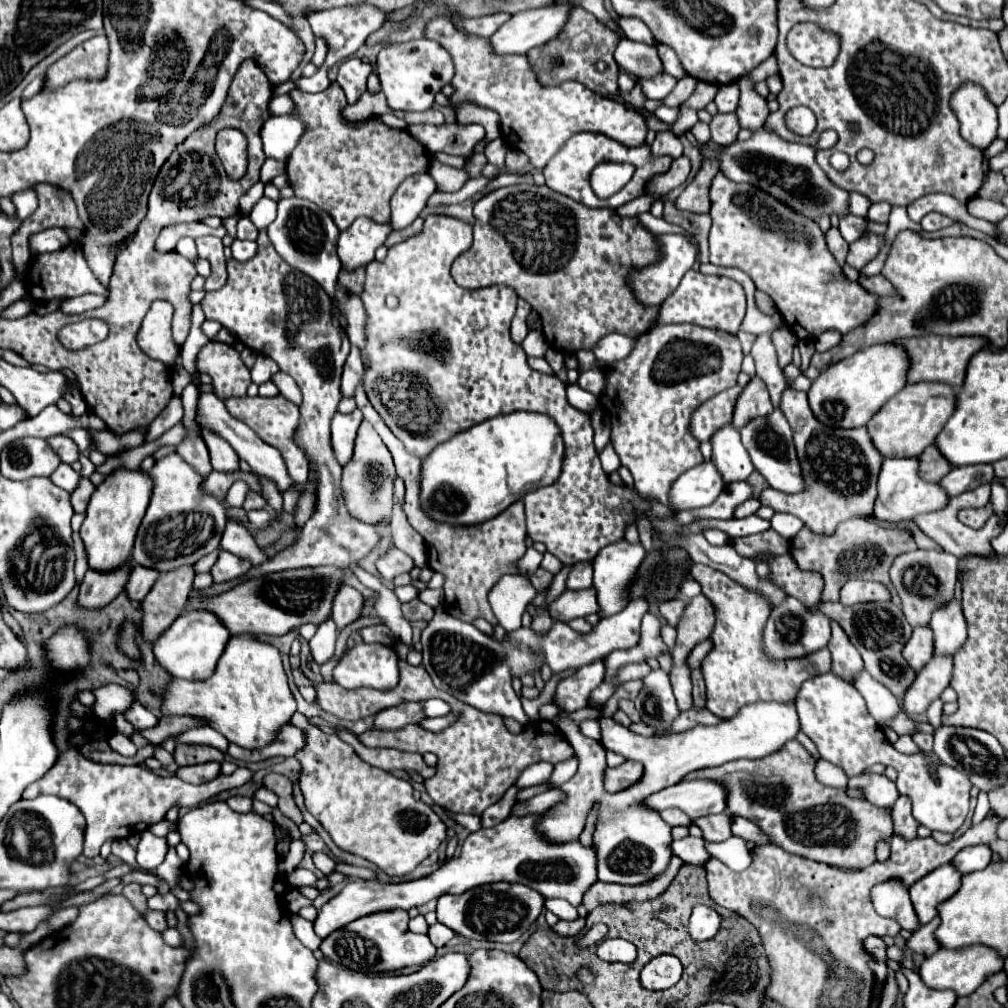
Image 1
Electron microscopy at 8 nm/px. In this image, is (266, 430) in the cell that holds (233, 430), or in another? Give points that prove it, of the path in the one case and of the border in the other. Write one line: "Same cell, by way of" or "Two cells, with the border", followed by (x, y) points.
Two cells, with the border (223, 400), (227, 412), (232, 417), (239, 419), (243, 424), (250, 427), (259, 437), (259, 440), (278, 449), (286, 462), (290, 477), (297, 484)

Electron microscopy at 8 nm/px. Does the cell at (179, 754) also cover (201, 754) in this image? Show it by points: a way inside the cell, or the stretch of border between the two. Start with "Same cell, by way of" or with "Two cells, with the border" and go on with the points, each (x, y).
Same cell, by way of (200, 753)

